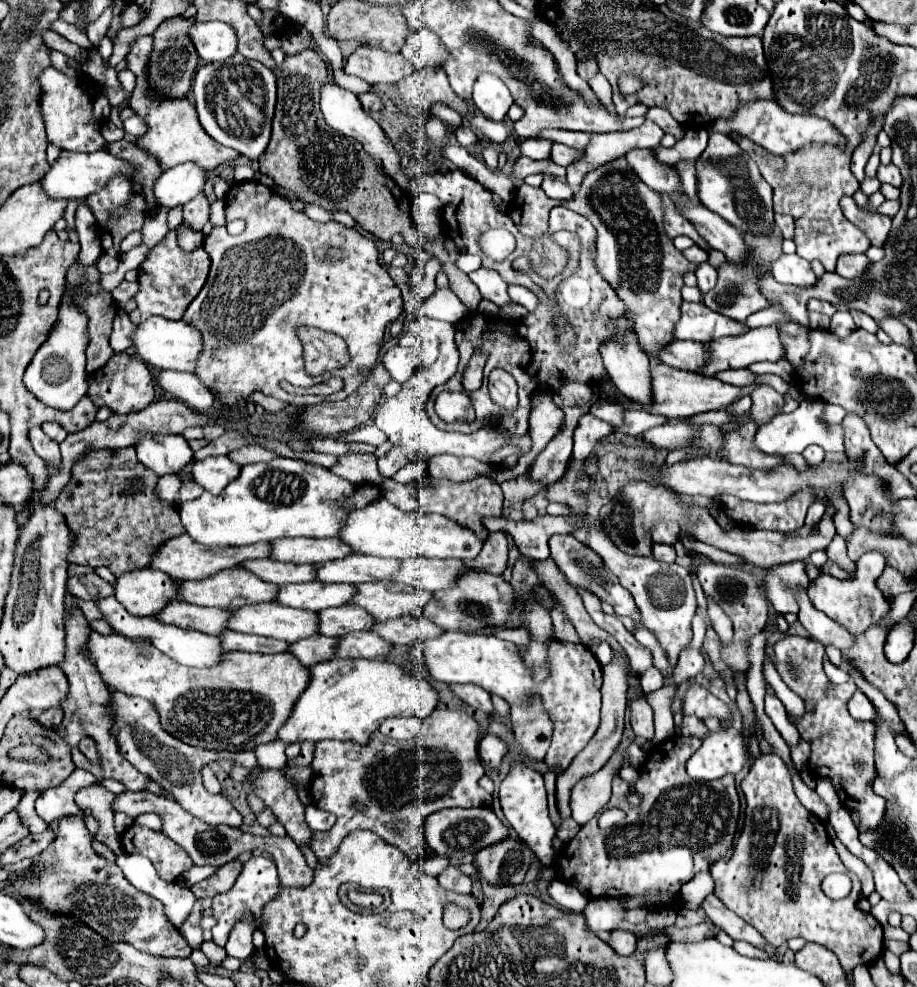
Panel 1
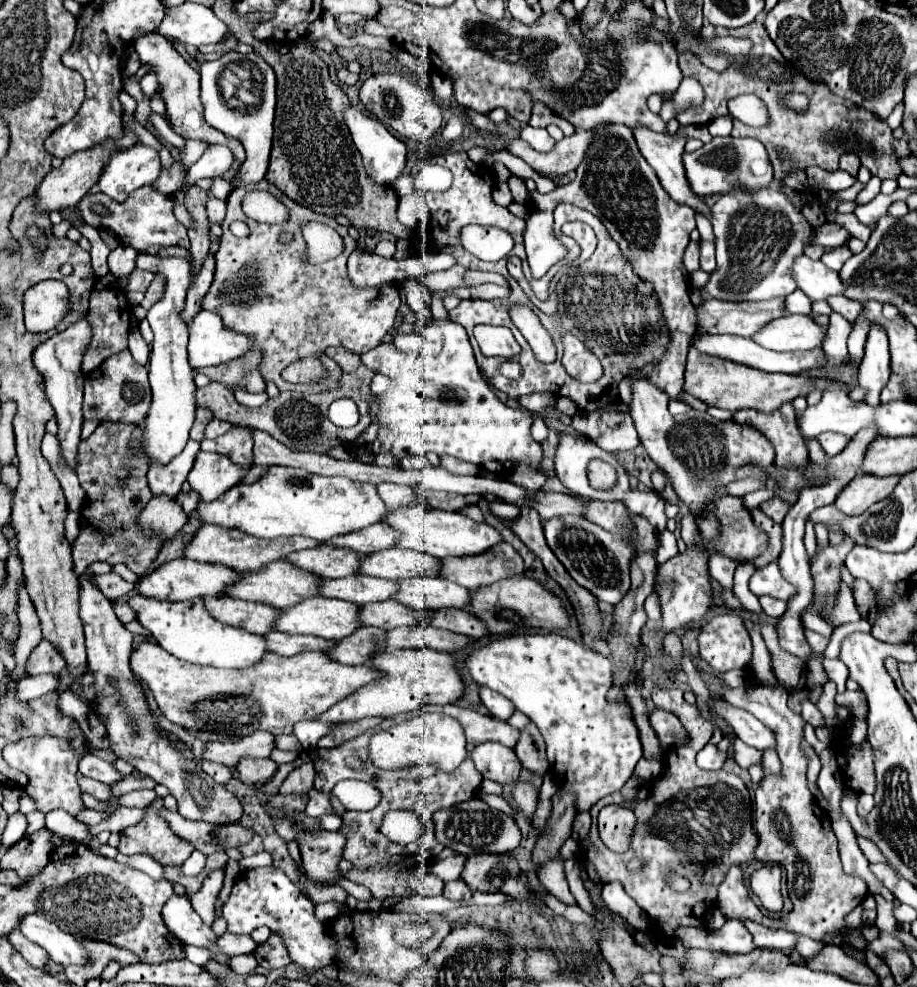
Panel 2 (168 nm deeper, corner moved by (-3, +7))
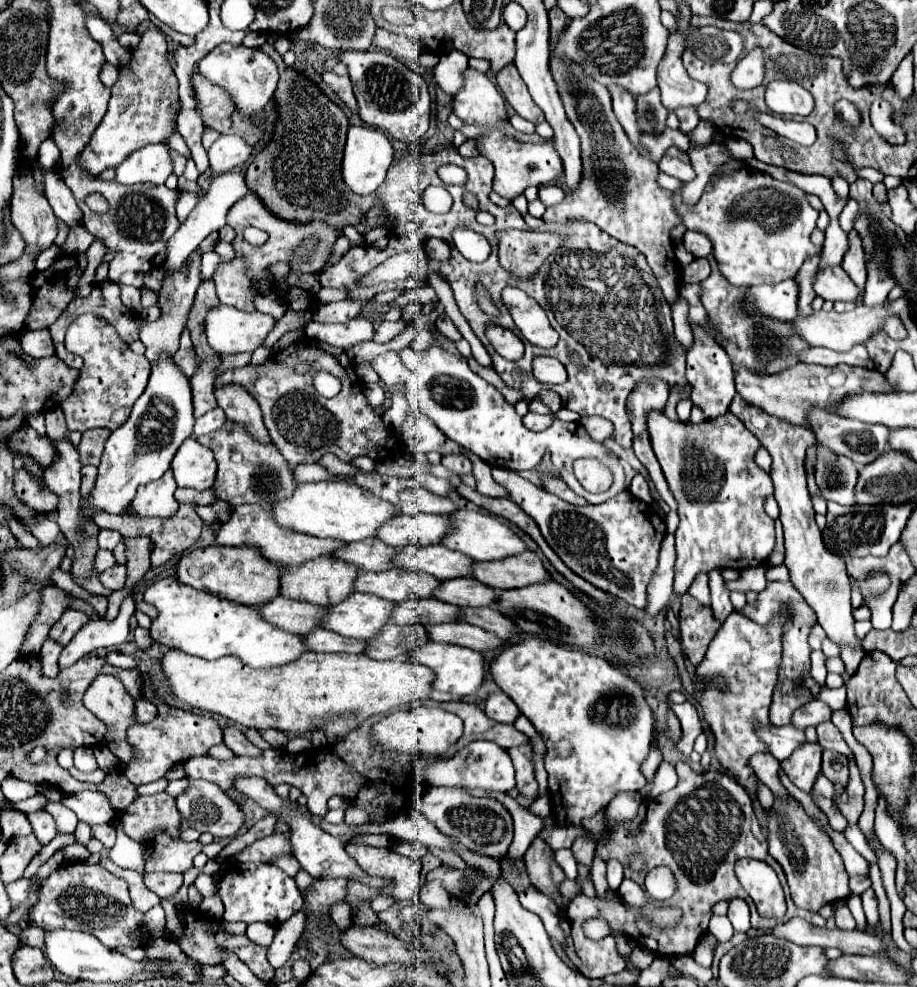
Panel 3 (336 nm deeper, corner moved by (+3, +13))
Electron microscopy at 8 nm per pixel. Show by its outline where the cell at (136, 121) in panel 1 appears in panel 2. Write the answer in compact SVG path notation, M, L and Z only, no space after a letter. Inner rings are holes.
M151 113L151 115L149 115L149 121L151 121L151 125L155 127L155 131L157 131L165 141L171 141L175 147L183 147L183 145L185 145L185 141L181 141L179 135L175 135L175 133L171 131L169 123L167 123L159 113Z

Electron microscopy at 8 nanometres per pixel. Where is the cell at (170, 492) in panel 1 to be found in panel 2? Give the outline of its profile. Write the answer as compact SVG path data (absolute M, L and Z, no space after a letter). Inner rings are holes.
M153 497L147 507L139 515L139 523L145 531L163 533L165 539L171 539L187 521L183 507L179 501L171 501L171 497Z

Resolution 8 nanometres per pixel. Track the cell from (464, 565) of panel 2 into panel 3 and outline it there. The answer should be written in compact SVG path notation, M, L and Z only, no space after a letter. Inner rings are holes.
M525 553L485 563L477 561L473 565L473 577L497 589L517 589L551 579L537 553Z

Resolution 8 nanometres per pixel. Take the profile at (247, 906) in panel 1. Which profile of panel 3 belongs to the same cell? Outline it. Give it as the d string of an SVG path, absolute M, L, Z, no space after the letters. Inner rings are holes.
M229 863L219 879L219 897L225 905L225 921L263 921L269 925L281 925L293 913L303 909L303 895L297 889L295 879L273 863Z

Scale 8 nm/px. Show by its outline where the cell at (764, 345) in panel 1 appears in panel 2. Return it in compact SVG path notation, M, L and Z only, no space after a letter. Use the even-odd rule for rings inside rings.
M783 315L755 333L753 341L773 351L807 351L821 347L825 335L809 315Z

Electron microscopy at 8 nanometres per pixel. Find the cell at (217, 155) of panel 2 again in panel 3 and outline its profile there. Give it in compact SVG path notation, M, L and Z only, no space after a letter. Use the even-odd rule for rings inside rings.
M221 135L209 149L209 163L215 173L227 173L249 161L253 147L237 135Z

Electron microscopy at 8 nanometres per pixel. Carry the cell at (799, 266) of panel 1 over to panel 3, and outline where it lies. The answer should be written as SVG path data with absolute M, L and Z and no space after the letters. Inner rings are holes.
M841 267L817 271L813 289L819 297L827 301L845 301L845 303L857 303L861 293L861 289L851 281L851 277Z

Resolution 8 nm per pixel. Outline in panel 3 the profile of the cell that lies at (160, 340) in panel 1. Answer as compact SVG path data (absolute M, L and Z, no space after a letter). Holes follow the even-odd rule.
M219 305L207 313L207 341L215 353L253 353L273 331L273 315L259 311L237 311L229 305Z

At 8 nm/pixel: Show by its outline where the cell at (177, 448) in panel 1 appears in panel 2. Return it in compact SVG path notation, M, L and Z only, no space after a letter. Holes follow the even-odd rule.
M189 439L187 447L173 457L167 465L149 465L147 471L147 481L149 481L149 489L153 495L165 493L169 497L177 497L177 493L181 491L181 485L185 483L193 461L199 453L199 443Z

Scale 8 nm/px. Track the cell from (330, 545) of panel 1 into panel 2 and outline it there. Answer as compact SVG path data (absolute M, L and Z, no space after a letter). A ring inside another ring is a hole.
M375 523L375 525L369 525L367 529L359 529L355 533L345 533L345 537L335 537L335 541L325 541L321 545L343 547L343 549L351 549L359 555L369 555L369 553L381 551L381 549L393 547L397 539L399 539L399 533L395 529L391 529L385 523Z

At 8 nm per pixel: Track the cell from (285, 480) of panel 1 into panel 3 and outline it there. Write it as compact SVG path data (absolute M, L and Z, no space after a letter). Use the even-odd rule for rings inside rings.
M319 481L319 483L299 483L291 499L283 499L271 507L277 523L285 529L307 533L313 537L331 537L345 543L361 541L375 537L379 527L389 519L399 515L399 509L373 495L369 489L363 489L355 483L343 481Z

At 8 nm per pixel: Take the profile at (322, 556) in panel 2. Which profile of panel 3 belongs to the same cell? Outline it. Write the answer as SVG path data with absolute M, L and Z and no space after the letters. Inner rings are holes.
M373 537L373 539L343 545L339 551L335 551L335 557L357 565L361 571L387 571L387 569L395 569L389 567L389 559L393 559L393 551L395 547L389 547L381 539Z

